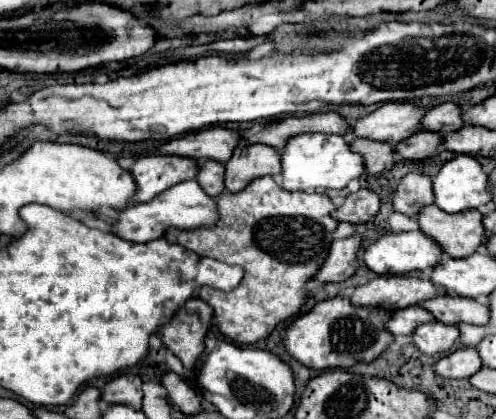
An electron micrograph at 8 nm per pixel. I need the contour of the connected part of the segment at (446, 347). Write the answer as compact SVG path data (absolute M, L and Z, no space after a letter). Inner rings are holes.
M439 321L423 323L413 333L415 345L425 355L445 355L455 349L459 339L459 329L455 325L443 325Z

